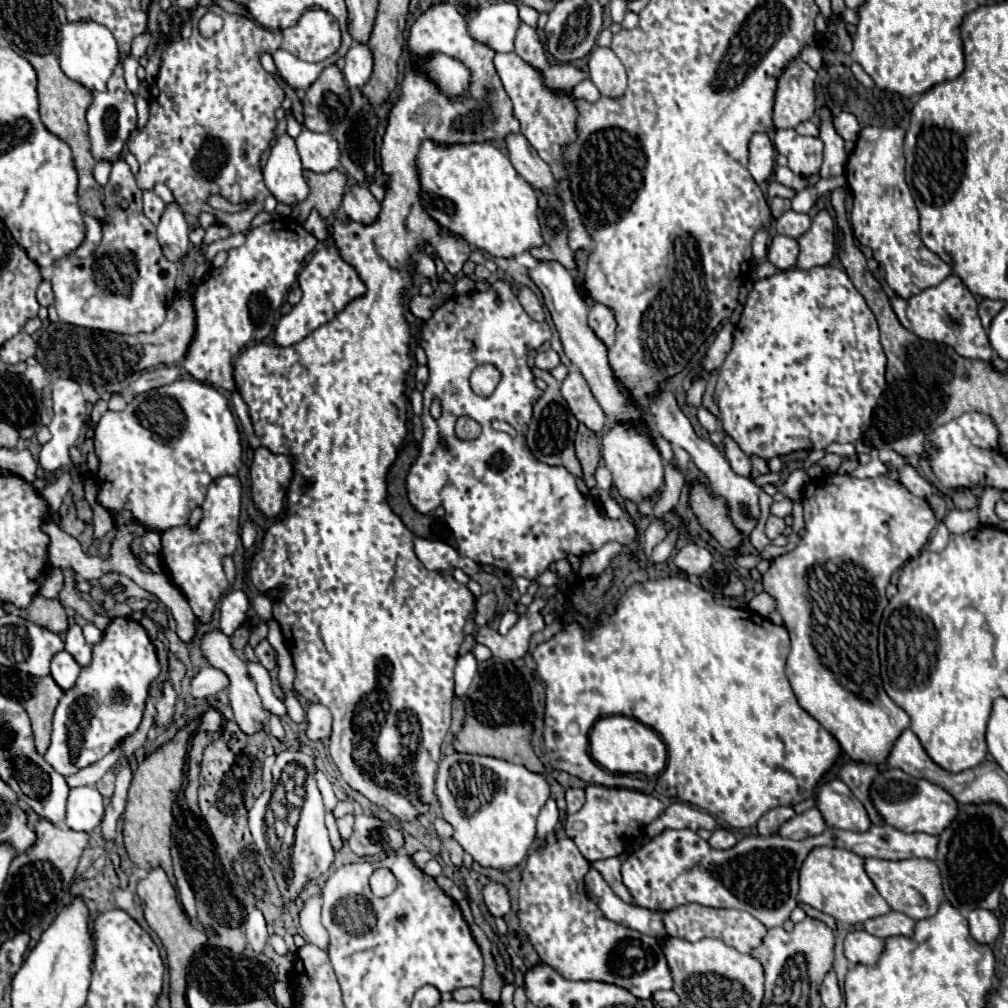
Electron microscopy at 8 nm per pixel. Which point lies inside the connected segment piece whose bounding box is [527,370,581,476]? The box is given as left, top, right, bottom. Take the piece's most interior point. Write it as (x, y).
(551, 433)

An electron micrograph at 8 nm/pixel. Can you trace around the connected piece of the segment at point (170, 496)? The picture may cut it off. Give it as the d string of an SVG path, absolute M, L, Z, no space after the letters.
M181 378L181 380L175 380L173 384L167 384L167 386L161 386L161 388L155 388L155 390L149 390L149 392L143 392L143 394L137 394L125 410L121 412L111 412L107 410L101 420L97 422L95 426L95 436L93 436L93 444L95 444L95 454L97 454L97 460L99 460L99 470L97 470L97 476L95 476L95 482L99 486L99 492L97 492L97 502L109 510L111 514L113 512L121 512L121 510L129 510L133 520L135 522L141 522L147 530L153 530L153 532L165 532L173 526L183 526L189 522L189 516L191 516L191 510L201 506L203 500L205 500L205 494L207 494L207 488L213 480L221 478L221 476L235 476L241 468L241 440L239 440L239 430L237 430L237 422L229 410L229 402L227 398L217 392L213 386L209 384L203 384L199 380L191 380L191 378Z

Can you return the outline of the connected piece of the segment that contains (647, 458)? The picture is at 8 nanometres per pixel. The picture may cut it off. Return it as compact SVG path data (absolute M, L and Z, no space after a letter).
M627 422L613 426L603 436L603 460L613 474L615 488L625 500L639 504L645 498L659 498L659 490L663 486L663 460L659 458L659 452L655 450L649 434L643 434Z

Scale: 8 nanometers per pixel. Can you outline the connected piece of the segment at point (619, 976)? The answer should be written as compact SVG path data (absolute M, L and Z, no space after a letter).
M561 838L549 846L537 846L527 856L527 866L521 874L521 888L519 888L519 920L523 932L531 938L539 958L565 978L615 982L617 986L627 988L637 998L651 998L653 992L657 990L671 990L673 976L665 960L661 942L657 938L639 934L637 930L607 920L599 910L599 906L587 900L583 878L589 872L589 868L591 864L581 856L571 838Z

